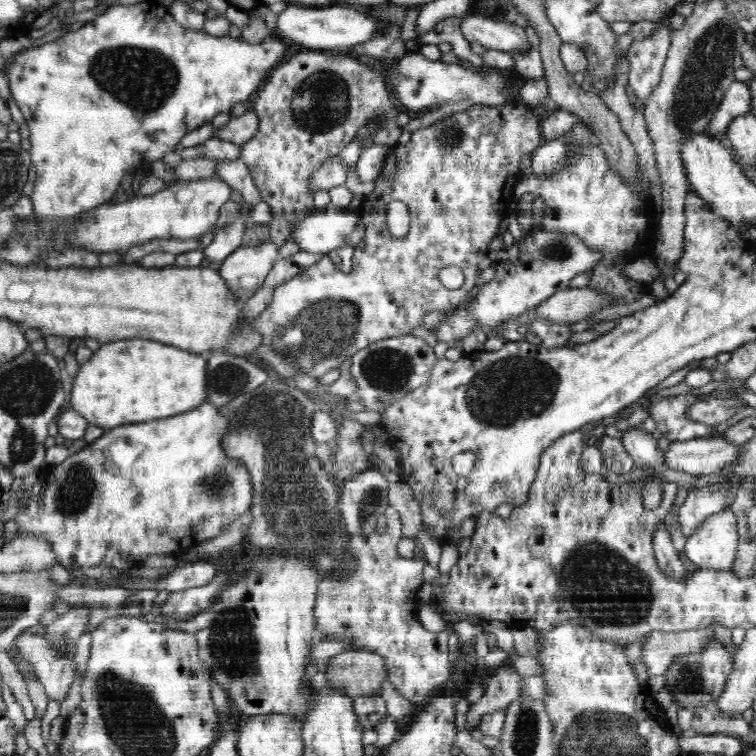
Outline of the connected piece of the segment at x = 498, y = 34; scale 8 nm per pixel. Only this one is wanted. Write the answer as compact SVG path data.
M480 14L462 16L461 32L469 43L476 42L486 49L510 52L517 59L534 49L522 27L482 17Z

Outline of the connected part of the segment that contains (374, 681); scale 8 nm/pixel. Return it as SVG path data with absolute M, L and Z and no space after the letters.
M346 650L332 656L324 668L323 679L332 690L348 698L379 694L382 681L387 678L383 658L368 650Z

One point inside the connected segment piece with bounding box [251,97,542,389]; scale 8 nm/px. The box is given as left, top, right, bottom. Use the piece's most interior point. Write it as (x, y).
(457, 177)

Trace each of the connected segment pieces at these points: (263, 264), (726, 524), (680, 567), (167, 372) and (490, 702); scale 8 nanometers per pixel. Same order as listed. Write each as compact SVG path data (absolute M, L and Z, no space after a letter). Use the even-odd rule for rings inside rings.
M268 240L258 246L240 246L222 261L218 269L220 271L220 277L232 289L234 296L237 297L237 302L247 301L249 295L264 282L267 274L272 270L272 266L274 266L278 254L278 246Z
M731 506L704 520L698 531L687 538L684 555L699 568L732 572L738 546L737 519Z
M660 524L653 537L653 551L662 573L671 580L682 580L689 577L688 568L680 560L680 556L673 546L670 527Z
M133 338L101 344L90 359L79 366L67 404L86 417L90 425L107 430L128 423L174 416L196 408L207 400L206 365L207 360L198 353L154 340Z
M513 666L494 669L487 679L487 688L483 696L471 705L465 715L467 730L472 731L480 724L484 714L506 709L508 704L518 700L520 696L522 677Z

